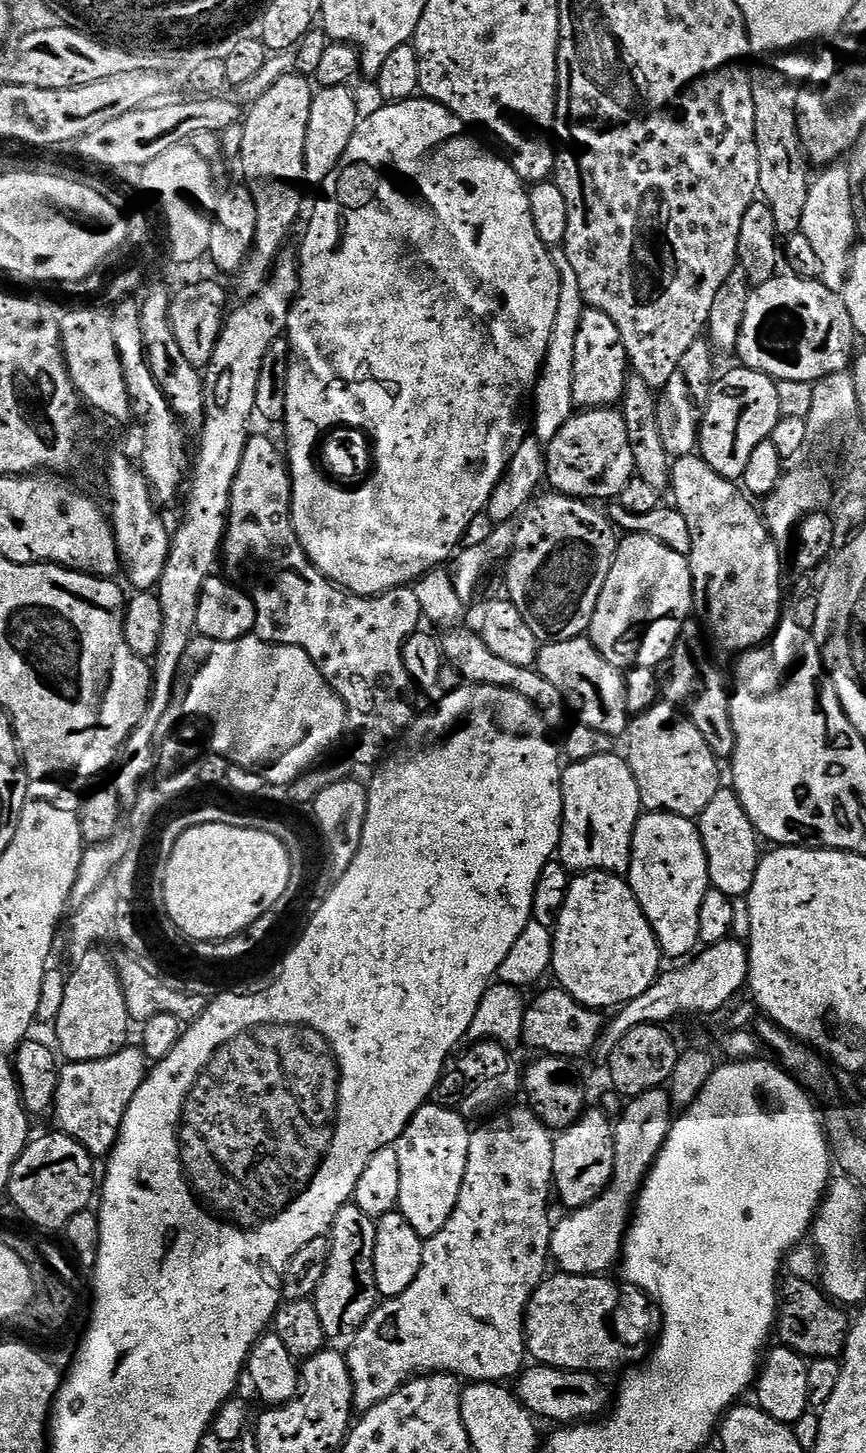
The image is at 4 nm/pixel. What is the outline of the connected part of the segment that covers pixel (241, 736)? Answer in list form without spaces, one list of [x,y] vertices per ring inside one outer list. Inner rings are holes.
[[[255,634],[234,642],[196,638],[188,648],[182,668],[186,675],[182,687],[175,693],[174,708],[188,716],[205,716],[212,723],[211,751],[224,756],[231,765],[257,772],[266,782],[292,786],[331,744],[339,742],[340,735],[345,735],[346,705],[326,682],[318,666],[314,666],[306,650],[268,644]]]

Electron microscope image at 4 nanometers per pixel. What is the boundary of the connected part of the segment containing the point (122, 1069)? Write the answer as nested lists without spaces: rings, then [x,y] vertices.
[[[125,1046],[110,1058],[102,1058],[94,1062],[68,1062],[60,1068],[60,1077],[56,1087],[56,1100],[52,1104],[51,1119],[56,1119],[55,1127],[66,1136],[72,1136],[84,1147],[93,1158],[104,1158],[111,1153],[112,1147],[120,1137],[122,1118],[126,1118],[126,1110],[138,1094],[138,1086],[142,1086],[145,1076],[150,1071],[150,1061],[139,1047]]]

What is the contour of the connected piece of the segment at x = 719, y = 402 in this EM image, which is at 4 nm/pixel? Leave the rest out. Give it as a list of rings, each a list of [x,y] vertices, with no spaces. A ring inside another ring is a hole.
[[[736,366],[713,383],[704,419],[699,429],[699,453],[727,480],[743,479],[753,450],[771,437],[782,416],[777,381],[764,372]]]

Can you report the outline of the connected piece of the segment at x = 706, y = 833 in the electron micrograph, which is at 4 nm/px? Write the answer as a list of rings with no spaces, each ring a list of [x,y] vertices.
[[[721,786],[718,794],[714,794],[710,806],[706,806],[706,810],[702,810],[698,817],[698,827],[706,850],[709,885],[731,898],[747,897],[748,891],[754,886],[754,874],[760,865],[761,841],[756,827],[750,822],[742,802],[731,787]]]

